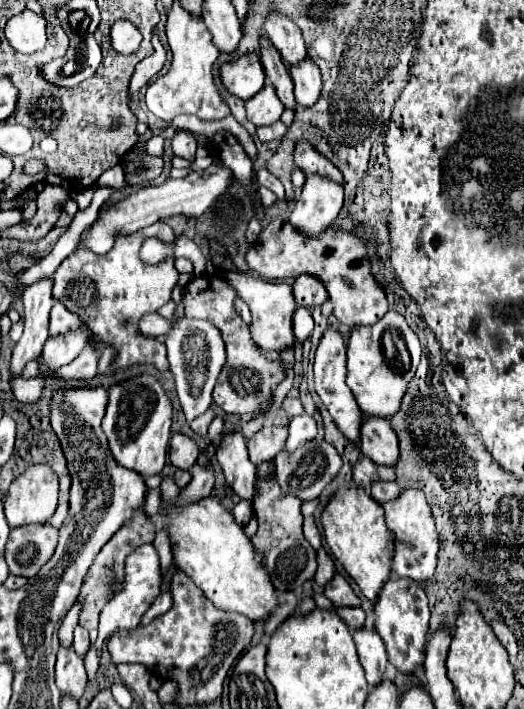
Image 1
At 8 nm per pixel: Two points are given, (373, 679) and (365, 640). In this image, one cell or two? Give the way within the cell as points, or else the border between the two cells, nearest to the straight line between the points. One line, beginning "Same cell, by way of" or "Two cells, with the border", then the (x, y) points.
Same cell, by way of (368, 654)

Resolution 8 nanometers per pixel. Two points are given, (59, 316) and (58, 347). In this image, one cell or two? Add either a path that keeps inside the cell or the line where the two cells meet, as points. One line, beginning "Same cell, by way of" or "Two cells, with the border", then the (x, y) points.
Two cells, with the border (49, 338), (57, 337), (59, 336), (59, 334), (68, 334), (71, 332), (79, 331), (83, 328)

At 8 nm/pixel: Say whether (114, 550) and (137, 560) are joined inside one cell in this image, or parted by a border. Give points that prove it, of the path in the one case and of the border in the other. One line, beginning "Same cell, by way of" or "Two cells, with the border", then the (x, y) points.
Two cells, with the border (97, 629), (103, 606), (106, 606), (106, 603), (123, 588), (128, 555), (134, 549), (140, 547), (140, 545), (146, 543), (153, 544)

